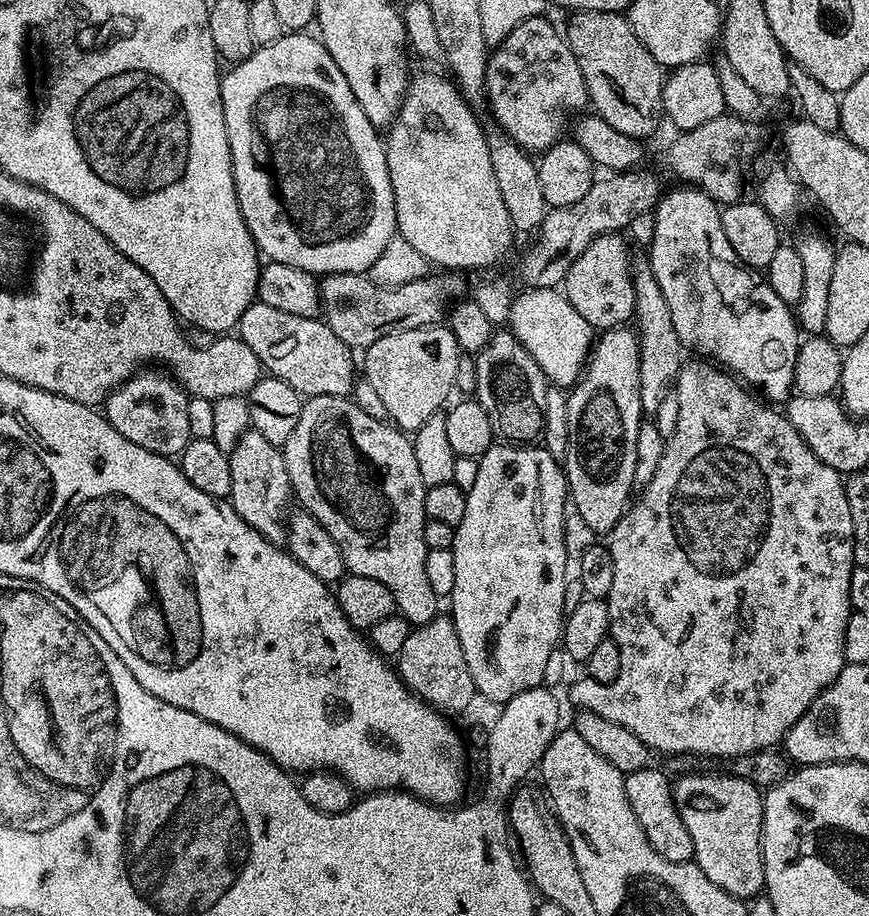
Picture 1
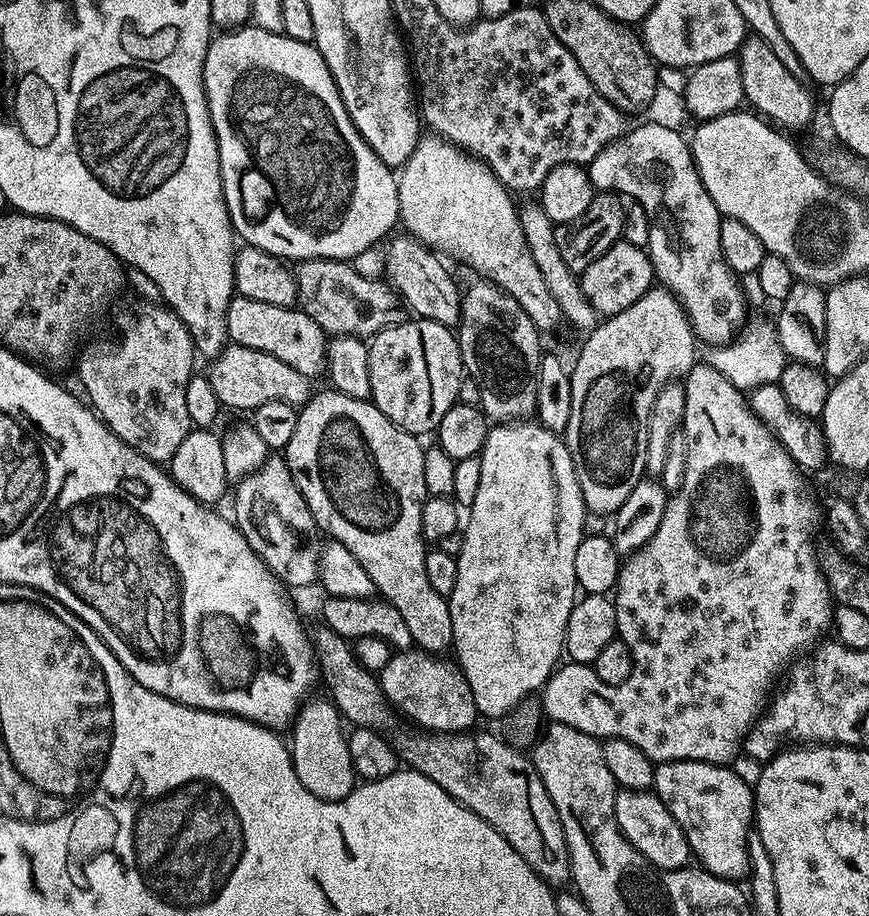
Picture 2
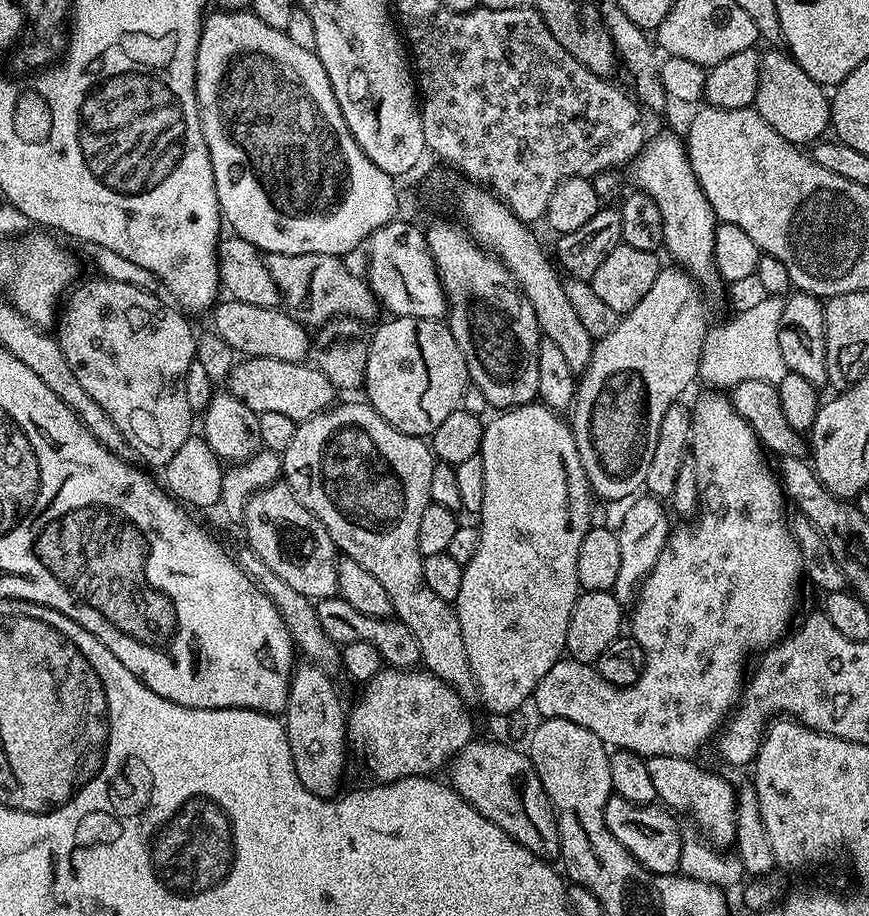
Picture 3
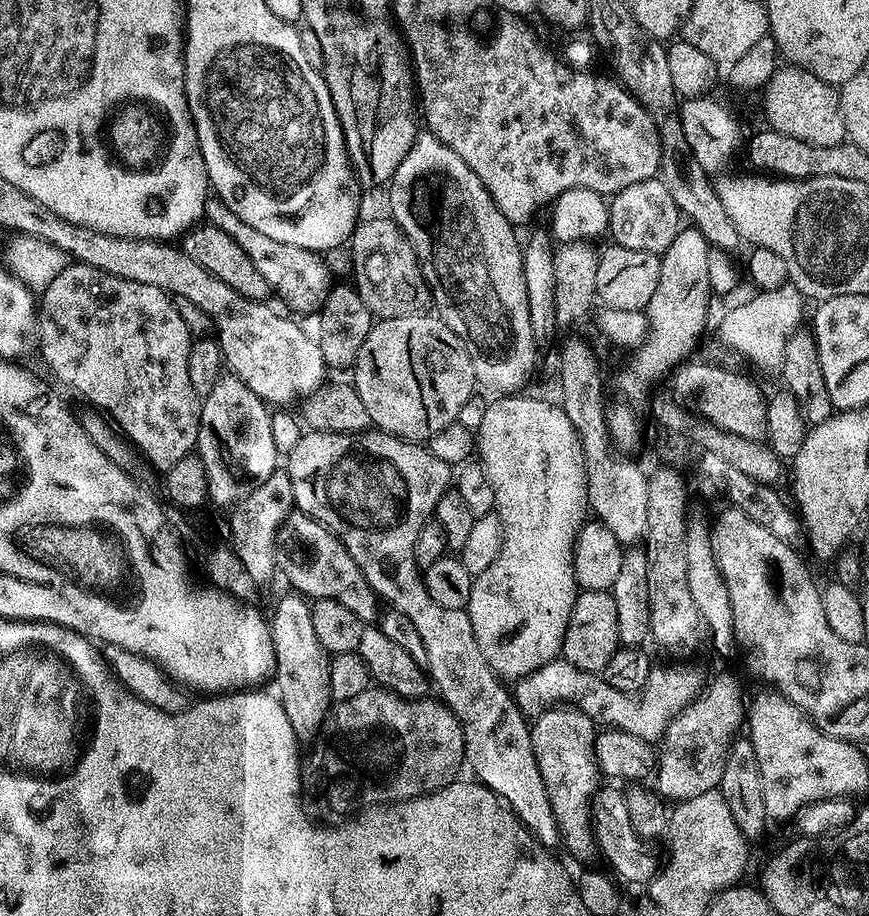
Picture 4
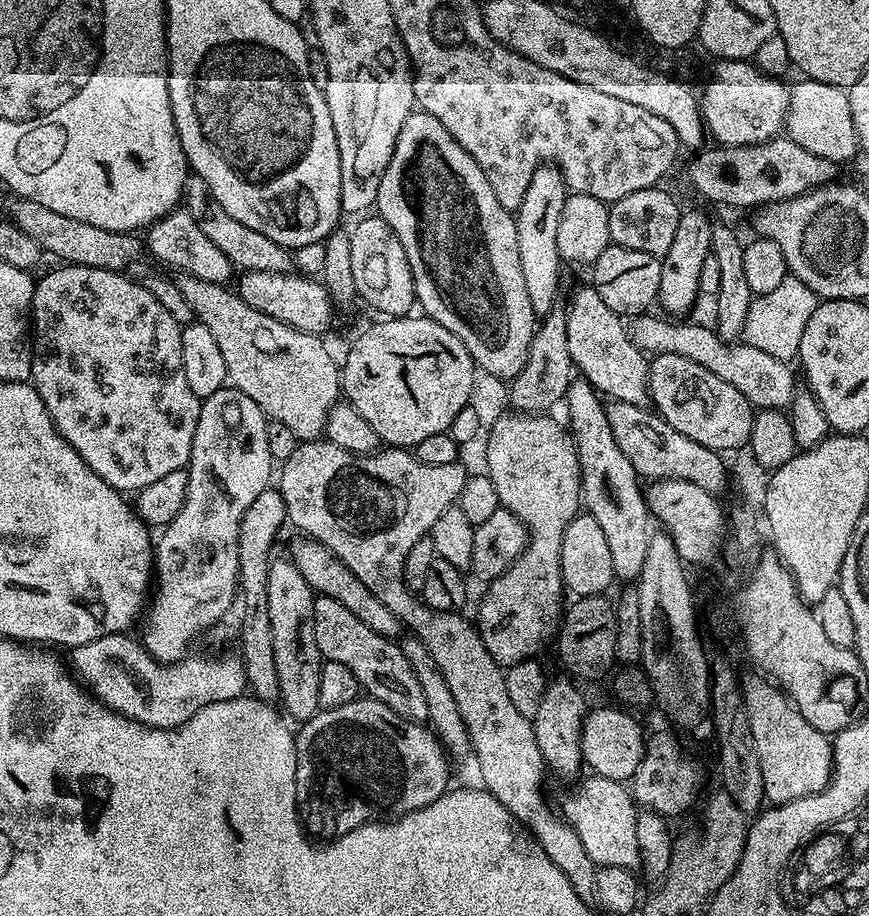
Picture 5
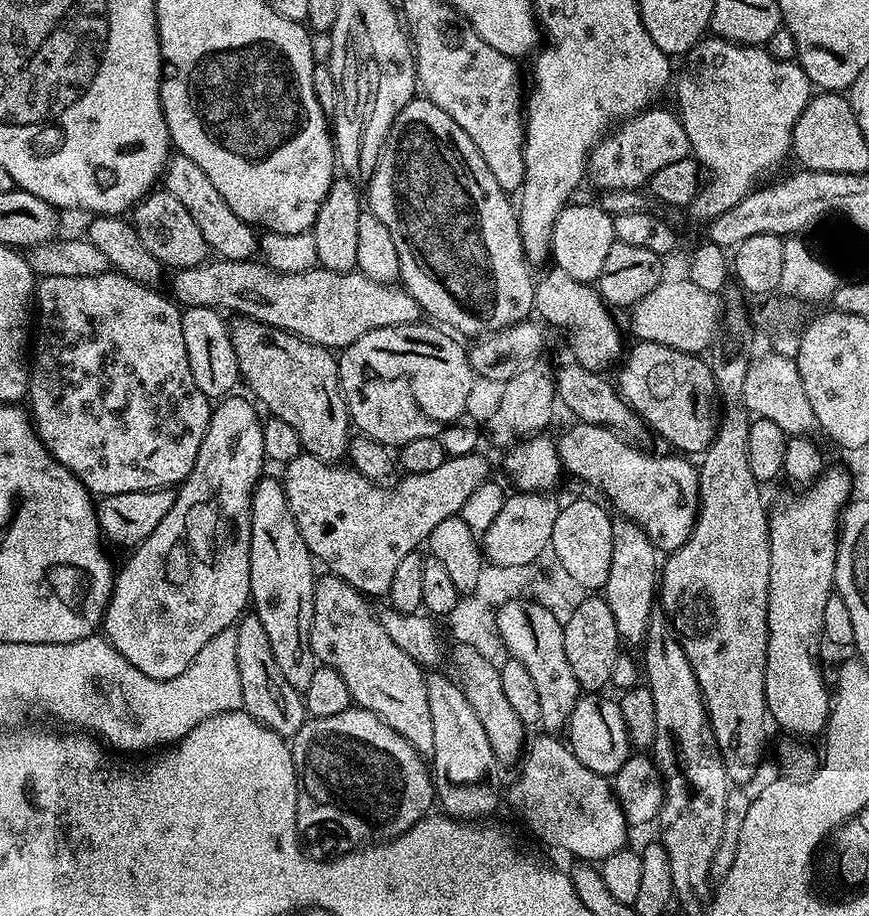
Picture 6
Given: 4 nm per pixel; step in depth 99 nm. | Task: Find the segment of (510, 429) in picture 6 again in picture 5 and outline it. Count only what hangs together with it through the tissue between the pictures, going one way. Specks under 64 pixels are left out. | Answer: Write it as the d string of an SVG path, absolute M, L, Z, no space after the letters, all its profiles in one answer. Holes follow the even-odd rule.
M560 310L541 321L528 351L526 366L510 384L509 399L515 409L538 414L551 409L548 407L567 395L574 374L568 352L567 316L567 311Z

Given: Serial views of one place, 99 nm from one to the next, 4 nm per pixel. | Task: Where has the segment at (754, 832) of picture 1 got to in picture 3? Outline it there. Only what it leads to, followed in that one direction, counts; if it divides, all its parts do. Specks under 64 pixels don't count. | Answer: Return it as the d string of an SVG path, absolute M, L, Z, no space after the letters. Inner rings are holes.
M687 756L647 757L650 778L654 782L657 801L673 813L689 812L701 828L703 839L719 850L728 850L736 843L736 788L716 772L699 768L695 759Z

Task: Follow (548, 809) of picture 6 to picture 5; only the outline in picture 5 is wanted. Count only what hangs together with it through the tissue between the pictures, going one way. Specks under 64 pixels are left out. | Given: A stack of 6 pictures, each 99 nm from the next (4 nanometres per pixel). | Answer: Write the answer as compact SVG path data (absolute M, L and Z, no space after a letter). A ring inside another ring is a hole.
M595 774L588 777L564 800L563 819L582 838L586 854L597 866L622 866L633 870L641 867L638 854L638 837L634 835L634 822L638 805L632 793L621 781L602 778Z

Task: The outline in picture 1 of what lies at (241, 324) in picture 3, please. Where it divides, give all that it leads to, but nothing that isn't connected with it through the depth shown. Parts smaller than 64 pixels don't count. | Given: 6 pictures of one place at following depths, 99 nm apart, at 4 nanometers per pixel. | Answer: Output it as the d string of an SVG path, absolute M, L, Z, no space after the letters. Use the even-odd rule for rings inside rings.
M254 302L242 314L238 339L254 350L271 375L294 386L301 397L348 396L358 379L358 364L352 361L353 349L347 348L323 319L298 318L298 314L282 314L274 306Z

